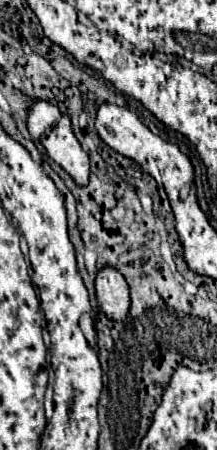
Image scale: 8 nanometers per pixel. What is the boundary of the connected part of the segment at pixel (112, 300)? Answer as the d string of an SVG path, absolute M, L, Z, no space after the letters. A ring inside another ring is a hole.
M103 266L95 278L97 302L111 320L123 320L129 310L129 286L125 278L113 268Z

